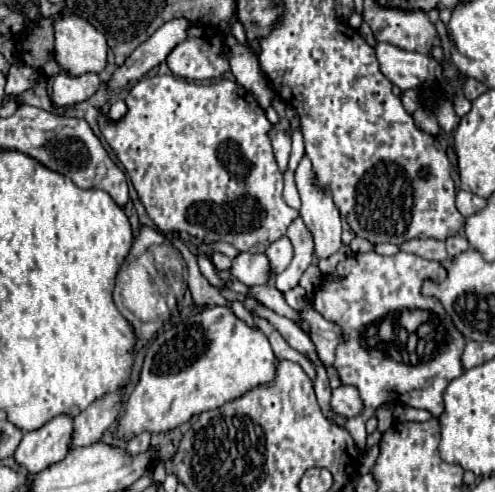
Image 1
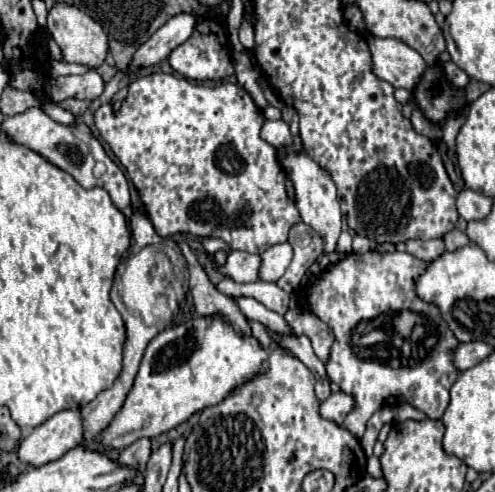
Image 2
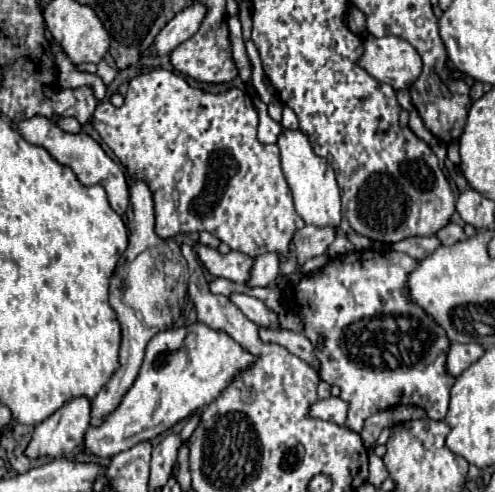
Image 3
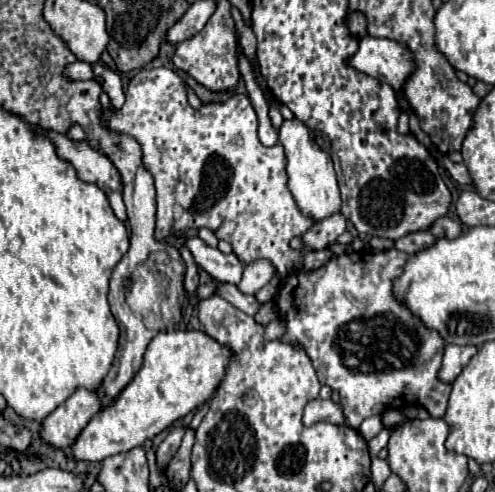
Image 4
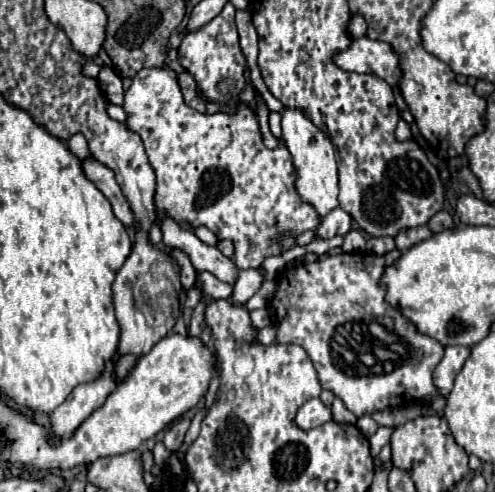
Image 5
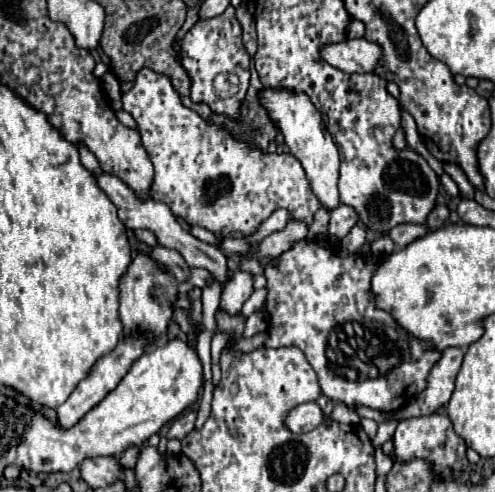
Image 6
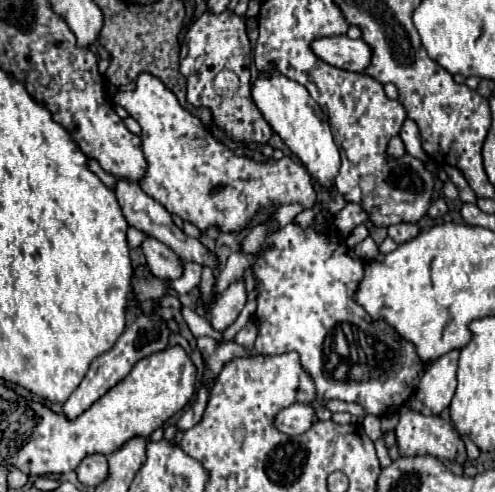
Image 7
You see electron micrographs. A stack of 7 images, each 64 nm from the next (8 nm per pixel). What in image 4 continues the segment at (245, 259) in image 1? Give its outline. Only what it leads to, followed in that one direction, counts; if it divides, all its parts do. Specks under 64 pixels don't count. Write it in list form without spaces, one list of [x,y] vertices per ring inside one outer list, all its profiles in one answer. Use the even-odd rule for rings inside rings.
[[[188,238],[186,246],[190,248],[196,264],[204,268],[212,278],[228,284],[240,284],[244,264],[234,252],[222,254],[218,248],[210,248],[208,244],[204,244],[200,238]]]

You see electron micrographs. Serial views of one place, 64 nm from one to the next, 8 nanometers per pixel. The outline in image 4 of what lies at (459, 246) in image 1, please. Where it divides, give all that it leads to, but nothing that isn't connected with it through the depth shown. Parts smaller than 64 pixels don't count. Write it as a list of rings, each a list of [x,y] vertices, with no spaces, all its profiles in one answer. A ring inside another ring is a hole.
[[[444,216],[444,218],[440,218],[440,220],[432,226],[430,232],[432,232],[436,238],[444,236],[444,238],[452,240],[452,238],[456,238],[456,236],[462,234],[462,228],[460,228],[460,222],[454,222],[454,220],[450,220],[448,216]]]

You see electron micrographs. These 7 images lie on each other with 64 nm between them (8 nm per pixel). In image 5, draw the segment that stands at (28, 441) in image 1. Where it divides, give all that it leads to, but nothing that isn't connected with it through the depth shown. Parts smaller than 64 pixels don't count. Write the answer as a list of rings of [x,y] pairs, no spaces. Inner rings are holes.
[[[112,360],[106,364],[102,376],[90,384],[76,386],[72,394],[52,412],[52,434],[54,438],[70,438],[74,430],[94,412],[98,410],[108,394],[116,388],[116,382],[112,378]]]

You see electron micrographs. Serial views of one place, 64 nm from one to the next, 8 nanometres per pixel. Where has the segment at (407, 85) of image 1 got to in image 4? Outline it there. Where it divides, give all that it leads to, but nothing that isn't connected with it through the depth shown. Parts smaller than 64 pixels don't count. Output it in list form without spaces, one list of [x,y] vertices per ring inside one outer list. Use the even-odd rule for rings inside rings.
[[[364,36],[360,40],[360,48],[352,56],[350,66],[390,84],[396,92],[402,90],[408,76],[416,70],[416,62],[406,44],[374,36]]]

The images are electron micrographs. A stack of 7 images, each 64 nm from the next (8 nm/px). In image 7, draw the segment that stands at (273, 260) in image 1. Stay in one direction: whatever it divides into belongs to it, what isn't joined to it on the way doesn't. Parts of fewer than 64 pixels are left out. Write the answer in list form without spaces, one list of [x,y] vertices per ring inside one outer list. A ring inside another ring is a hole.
[[[236,280],[232,282],[216,300],[216,306],[212,310],[212,316],[210,316],[210,324],[222,332],[224,328],[228,328],[240,314],[240,310],[244,308],[248,300],[248,292],[246,292],[246,284],[244,280]]]

